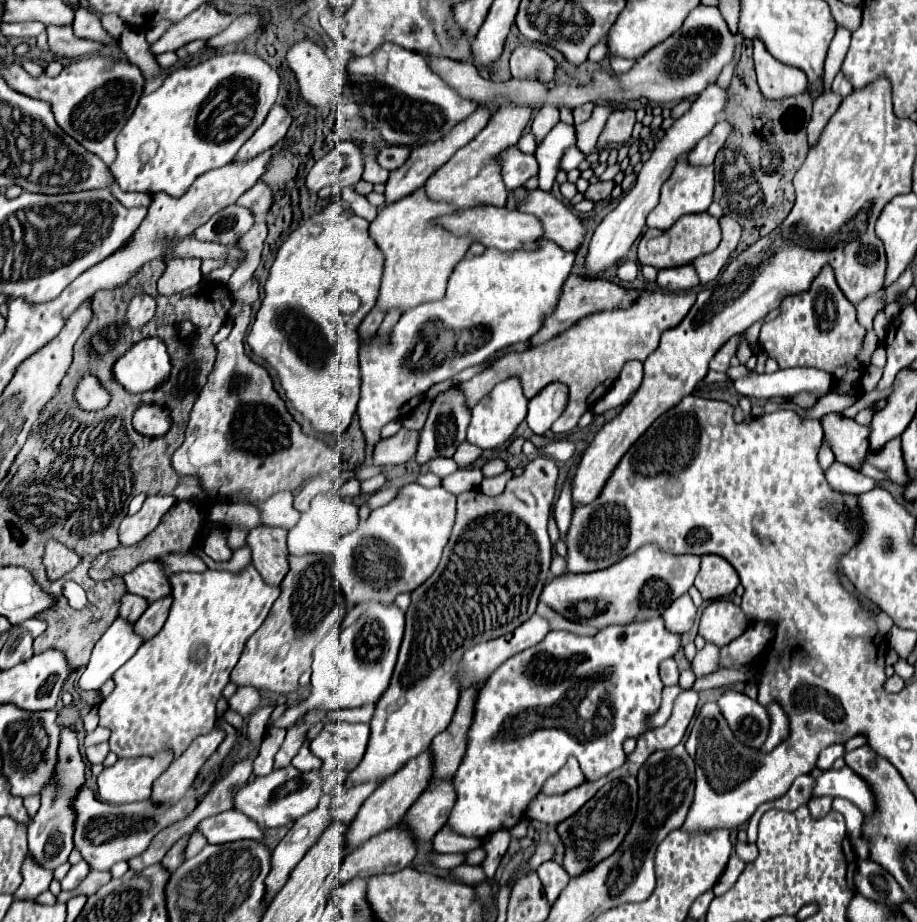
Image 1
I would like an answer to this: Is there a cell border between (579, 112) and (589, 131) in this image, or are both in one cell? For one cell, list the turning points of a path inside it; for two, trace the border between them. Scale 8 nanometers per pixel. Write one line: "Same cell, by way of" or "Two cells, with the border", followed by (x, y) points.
Two cells, with the border (575, 124), (581, 125), (582, 123), (588, 121), (588, 119), (590, 119), (590, 117), (592, 116), (592, 113), (594, 112), (595, 104)

